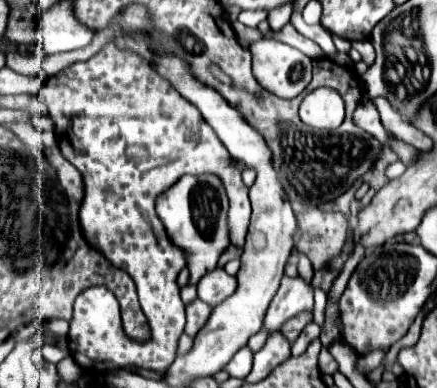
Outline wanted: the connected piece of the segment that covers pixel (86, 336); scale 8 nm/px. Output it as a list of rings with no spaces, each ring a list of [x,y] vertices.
[[[113,43],[105,45],[91,59],[73,63],[61,73],[49,77],[43,85],[43,97],[49,107],[49,115],[55,123],[55,135],[63,157],[69,163],[73,163],[83,175],[85,197],[79,211],[83,235],[87,243],[99,249],[115,267],[125,269],[131,275],[131,279],[137,285],[141,309],[151,329],[149,341],[139,343],[127,337],[127,333],[123,331],[121,312],[115,295],[103,286],[89,287],[82,291],[74,302],[67,335],[69,351],[73,359],[89,371],[113,371],[125,365],[137,365],[145,369],[169,367],[175,357],[179,335],[185,327],[185,305],[179,297],[179,287],[175,281],[177,273],[185,267],[185,255],[181,253],[181,249],[177,249],[177,245],[173,245],[173,241],[169,241],[165,227],[155,213],[155,199],[185,173],[213,173],[221,177],[229,197],[227,219],[231,245],[243,247],[251,217],[251,203],[247,197],[249,189],[241,181],[241,173],[231,165],[229,151],[221,145],[219,137],[213,133],[209,123],[199,115],[199,109],[195,109],[195,105],[179,97],[179,93],[169,85],[169,81],[163,81],[147,61],[141,61],[141,57],[135,53],[117,49]]]

